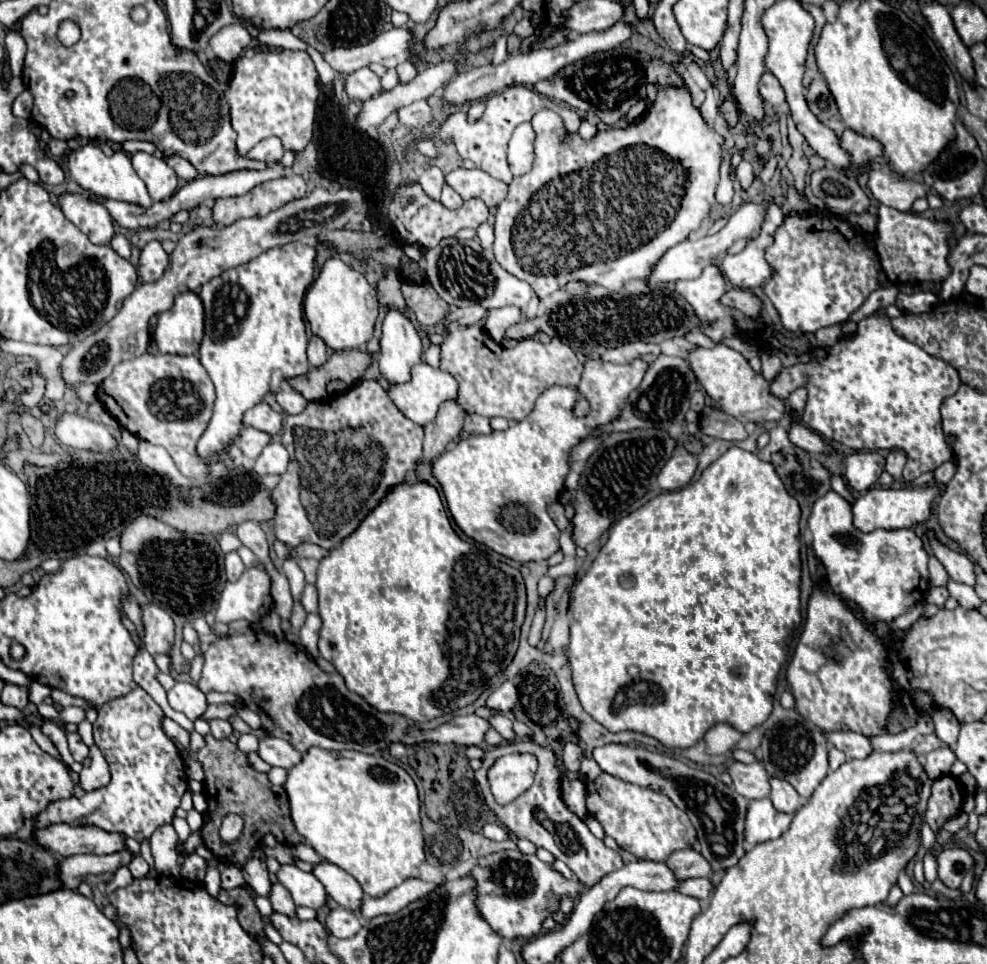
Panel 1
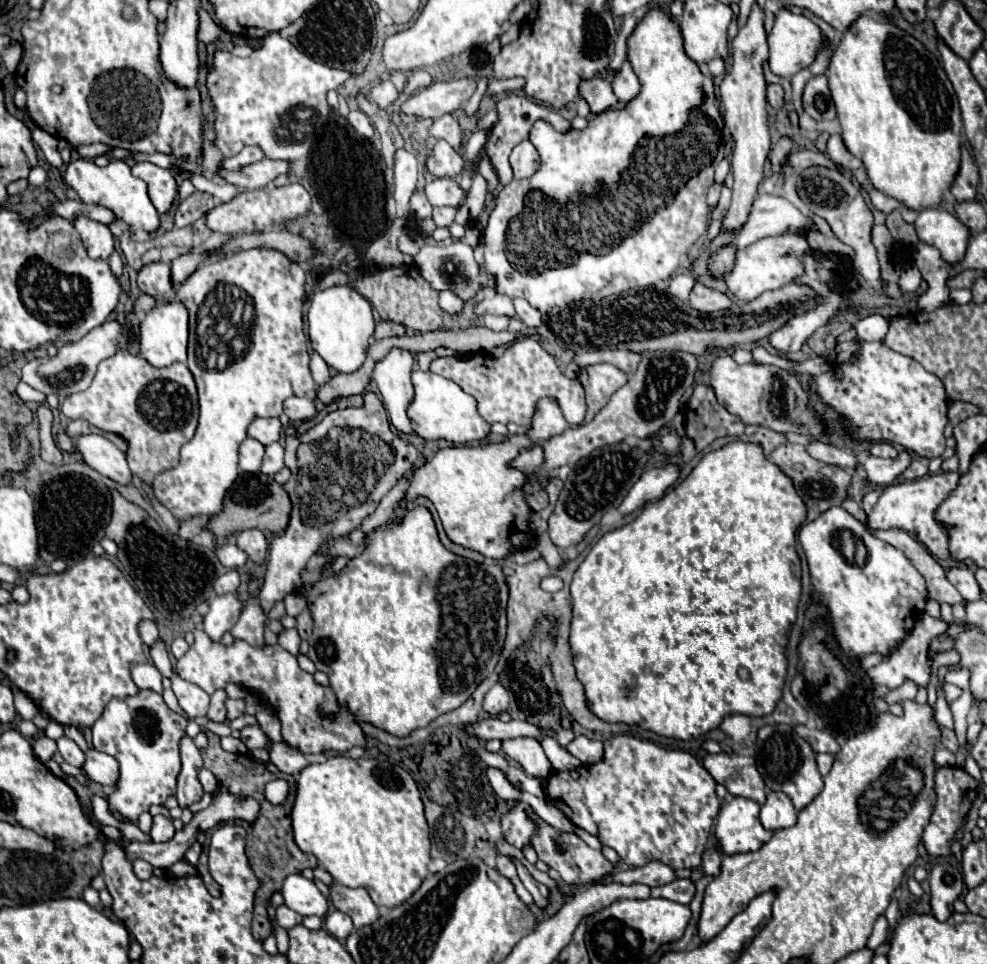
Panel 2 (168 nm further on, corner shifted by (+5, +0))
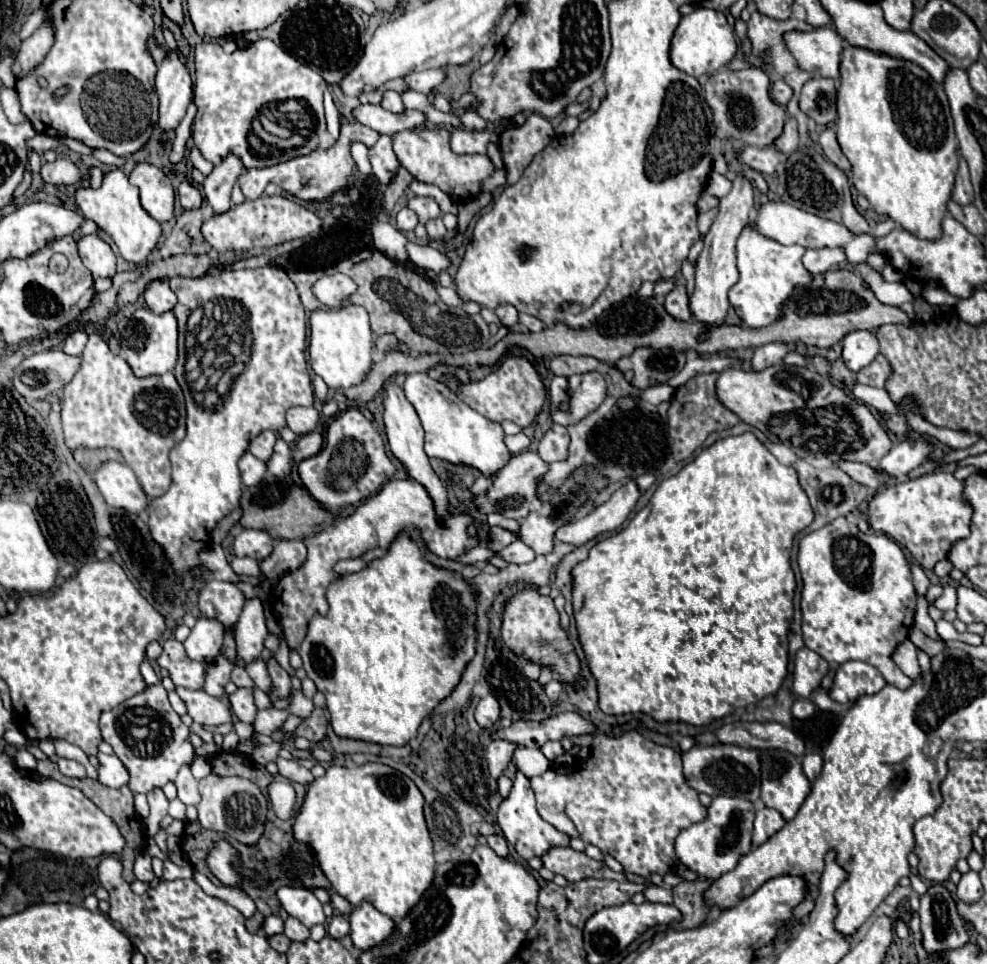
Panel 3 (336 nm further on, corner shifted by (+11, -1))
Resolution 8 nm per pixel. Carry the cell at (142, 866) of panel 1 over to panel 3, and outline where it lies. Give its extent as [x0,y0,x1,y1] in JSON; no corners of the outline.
[134,853,154,883]

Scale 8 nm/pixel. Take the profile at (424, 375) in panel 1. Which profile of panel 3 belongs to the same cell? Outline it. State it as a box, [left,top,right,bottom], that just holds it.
[402,373,512,477]

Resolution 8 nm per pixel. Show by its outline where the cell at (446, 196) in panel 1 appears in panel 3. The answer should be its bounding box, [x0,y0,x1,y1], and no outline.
[426,217,448,241]

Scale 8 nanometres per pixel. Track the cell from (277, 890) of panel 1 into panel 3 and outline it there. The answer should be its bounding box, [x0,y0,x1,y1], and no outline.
[284,917,310,941]

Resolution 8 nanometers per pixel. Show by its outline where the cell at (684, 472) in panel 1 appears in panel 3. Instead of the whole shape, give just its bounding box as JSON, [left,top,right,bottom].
[554,481,640,547]

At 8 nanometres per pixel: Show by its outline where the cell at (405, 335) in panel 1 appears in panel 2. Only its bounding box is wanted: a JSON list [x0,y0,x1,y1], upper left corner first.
[372,348,414,434]

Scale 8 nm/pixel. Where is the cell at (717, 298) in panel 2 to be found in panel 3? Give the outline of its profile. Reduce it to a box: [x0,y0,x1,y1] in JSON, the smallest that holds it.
[664,285,692,321]

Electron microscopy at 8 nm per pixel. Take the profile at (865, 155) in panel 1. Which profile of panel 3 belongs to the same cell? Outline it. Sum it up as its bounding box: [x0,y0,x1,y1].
[820,129,850,173]

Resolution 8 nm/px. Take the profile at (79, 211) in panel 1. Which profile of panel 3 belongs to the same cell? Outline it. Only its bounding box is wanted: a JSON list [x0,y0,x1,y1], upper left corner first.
[78,235,116,277]

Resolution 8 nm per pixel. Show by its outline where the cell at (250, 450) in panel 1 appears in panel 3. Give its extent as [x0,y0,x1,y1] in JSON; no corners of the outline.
[238,453,266,487]

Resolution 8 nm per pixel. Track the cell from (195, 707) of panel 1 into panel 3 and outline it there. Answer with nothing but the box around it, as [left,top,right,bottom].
[176,687,232,725]

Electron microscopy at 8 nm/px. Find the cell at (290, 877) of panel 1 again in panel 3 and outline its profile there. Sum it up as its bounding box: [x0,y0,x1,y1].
[278,887,326,929]

